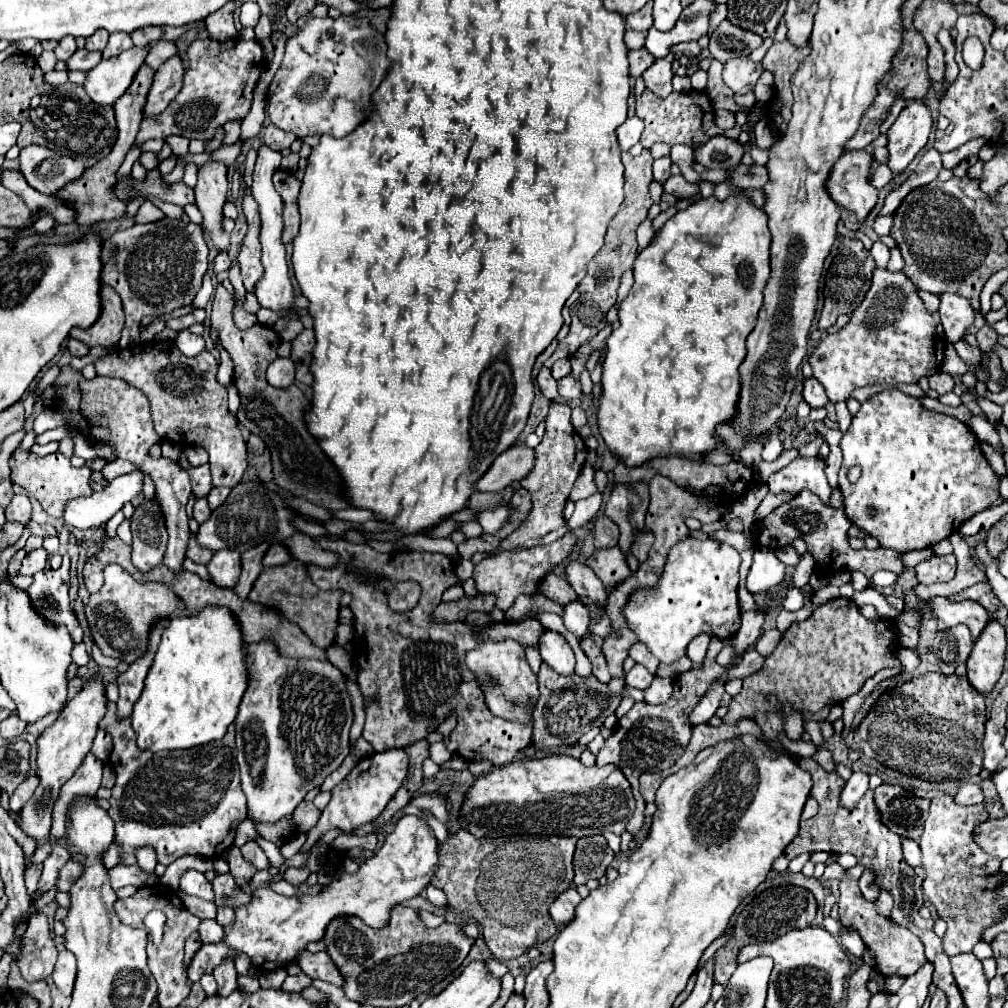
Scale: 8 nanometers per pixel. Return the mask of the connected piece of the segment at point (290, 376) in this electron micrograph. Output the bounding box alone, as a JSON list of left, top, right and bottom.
[266,358,294,388]

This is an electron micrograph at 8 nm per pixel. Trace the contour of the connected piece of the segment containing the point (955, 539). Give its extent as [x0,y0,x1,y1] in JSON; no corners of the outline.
[914,534,986,600]

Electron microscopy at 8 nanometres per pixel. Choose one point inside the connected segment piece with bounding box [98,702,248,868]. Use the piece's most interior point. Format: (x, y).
(181, 802)

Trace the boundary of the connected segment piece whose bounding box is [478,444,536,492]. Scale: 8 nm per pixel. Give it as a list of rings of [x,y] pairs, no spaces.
[[[516,444],[502,452],[498,460],[490,466],[490,472],[482,476],[478,482],[480,492],[500,492],[506,486],[512,486],[514,482],[520,482],[526,478],[536,464],[536,452],[534,448],[528,448],[526,444]]]

